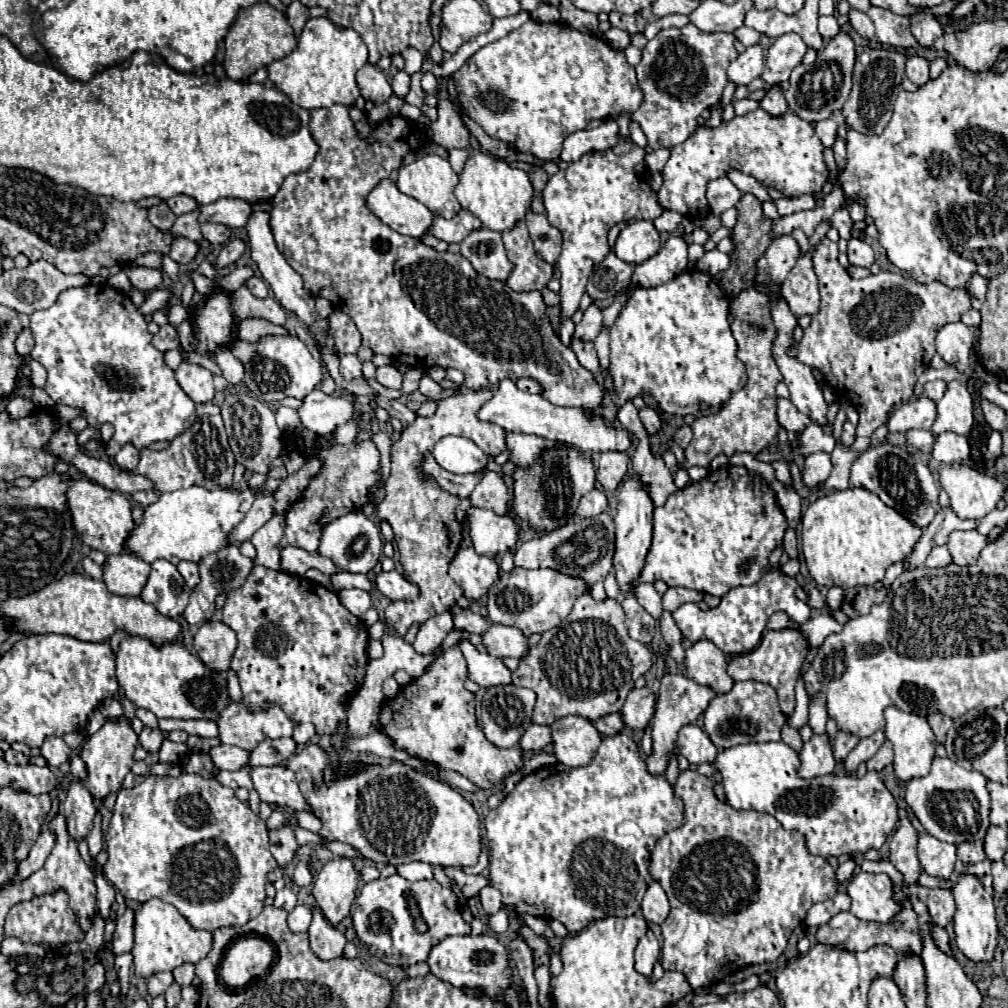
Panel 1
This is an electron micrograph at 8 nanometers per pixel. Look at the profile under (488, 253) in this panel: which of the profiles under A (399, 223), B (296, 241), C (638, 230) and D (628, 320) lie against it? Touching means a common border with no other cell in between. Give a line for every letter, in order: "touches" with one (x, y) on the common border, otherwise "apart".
A: apart
B: touches (477, 271)
C: apart
D: apart

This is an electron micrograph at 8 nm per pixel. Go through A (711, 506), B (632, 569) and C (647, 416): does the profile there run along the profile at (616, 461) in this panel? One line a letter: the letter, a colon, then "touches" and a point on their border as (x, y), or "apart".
A: apart
B: touches (621, 484)
C: apart

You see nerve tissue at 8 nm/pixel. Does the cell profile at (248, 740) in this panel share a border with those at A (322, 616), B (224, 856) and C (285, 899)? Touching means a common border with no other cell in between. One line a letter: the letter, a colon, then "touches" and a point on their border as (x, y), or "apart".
A: touches (269, 702)
B: apart
C: apart

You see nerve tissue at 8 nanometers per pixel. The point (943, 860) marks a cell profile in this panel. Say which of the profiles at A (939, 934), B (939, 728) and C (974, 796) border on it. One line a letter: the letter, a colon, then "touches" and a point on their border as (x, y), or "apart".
A: apart
B: apart
C: touches (939, 839)

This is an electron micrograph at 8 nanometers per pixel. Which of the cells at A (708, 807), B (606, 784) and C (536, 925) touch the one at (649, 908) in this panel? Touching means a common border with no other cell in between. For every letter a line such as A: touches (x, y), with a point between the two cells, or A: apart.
A: touches (666, 897)
B: touches (643, 897)
C: apart

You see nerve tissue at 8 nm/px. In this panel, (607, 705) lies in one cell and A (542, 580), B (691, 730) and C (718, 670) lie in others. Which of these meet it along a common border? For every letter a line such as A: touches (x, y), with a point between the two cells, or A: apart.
A: touches (567, 615)
B: apart
C: apart

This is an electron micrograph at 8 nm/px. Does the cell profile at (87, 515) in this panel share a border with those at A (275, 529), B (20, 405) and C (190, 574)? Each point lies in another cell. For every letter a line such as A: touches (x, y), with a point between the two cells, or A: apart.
A: apart
B: apart
C: apart

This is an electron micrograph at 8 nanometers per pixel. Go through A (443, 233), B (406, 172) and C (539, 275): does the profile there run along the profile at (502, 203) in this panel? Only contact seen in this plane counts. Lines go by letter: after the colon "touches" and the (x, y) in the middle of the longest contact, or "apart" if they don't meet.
A: touches (474, 215)
B: touches (455, 195)
C: touches (513, 225)

